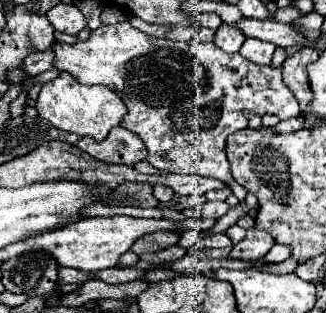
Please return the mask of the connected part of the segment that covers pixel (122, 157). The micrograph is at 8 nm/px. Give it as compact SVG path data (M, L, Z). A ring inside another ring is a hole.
M124 127L112 129L104 141L94 141L92 137L84 137L78 141L78 147L104 163L134 165L148 157L142 139Z

